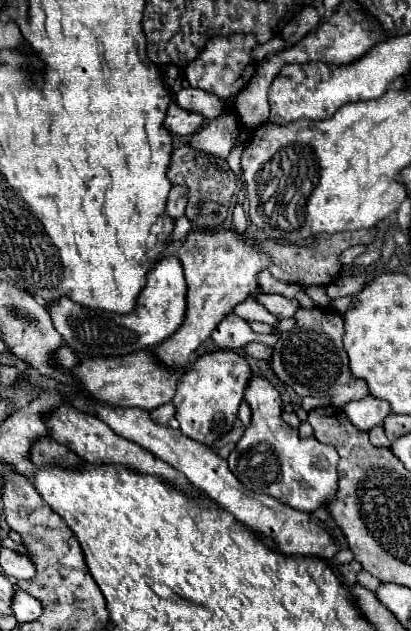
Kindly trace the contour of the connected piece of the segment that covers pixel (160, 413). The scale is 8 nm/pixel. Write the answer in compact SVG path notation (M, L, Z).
M162 404L160 408L154 408L152 412L150 412L150 416L152 416L152 420L156 422L156 424L168 424L168 420L174 416L174 406L172 404Z

